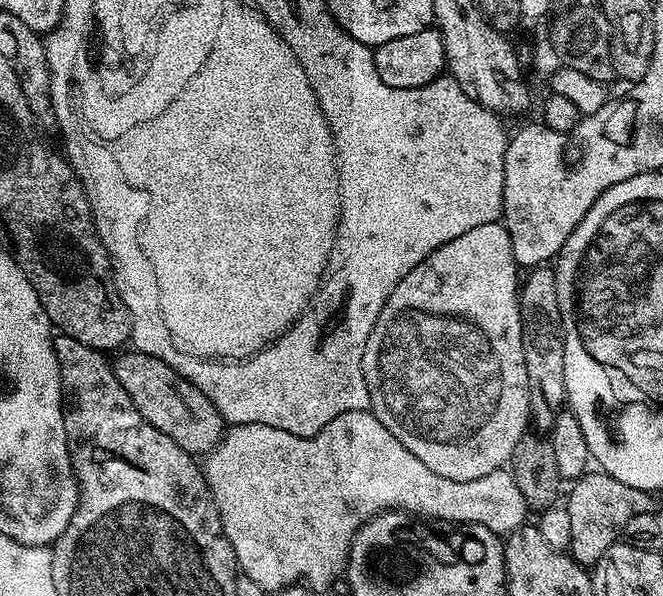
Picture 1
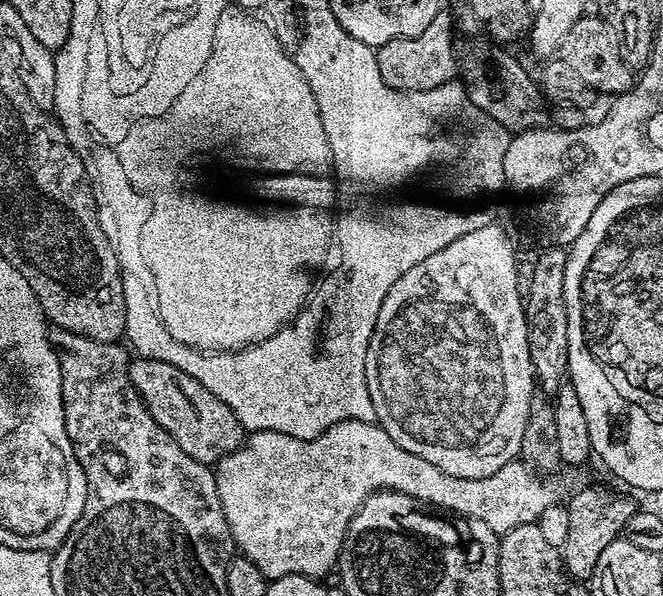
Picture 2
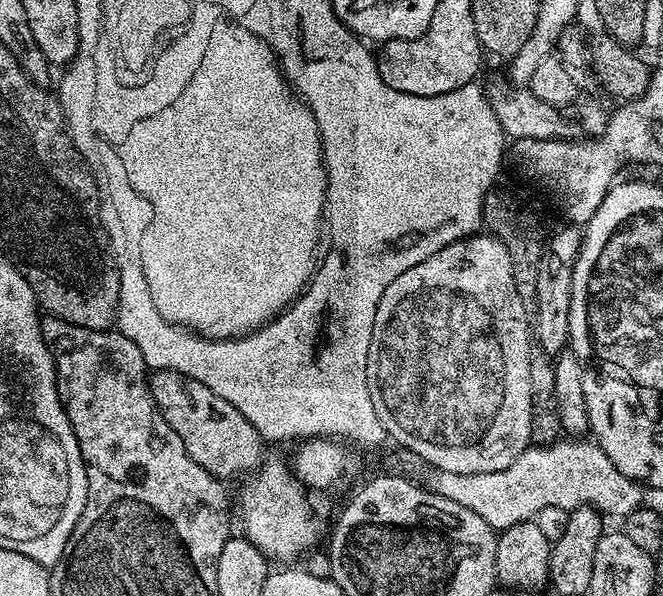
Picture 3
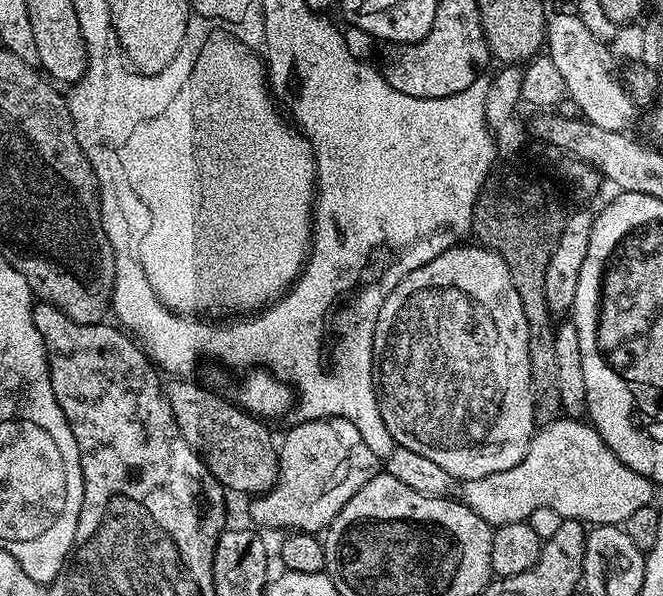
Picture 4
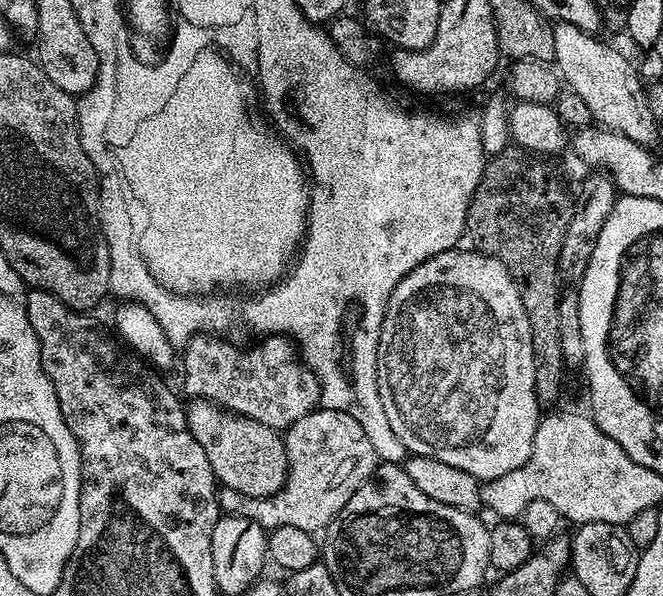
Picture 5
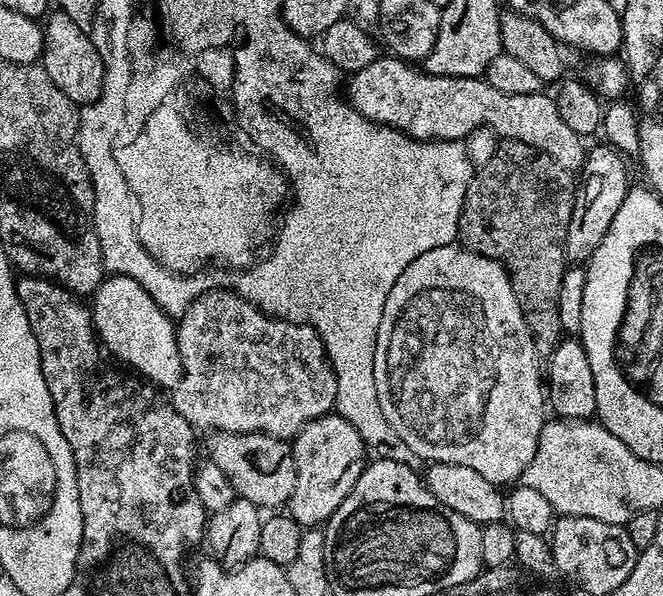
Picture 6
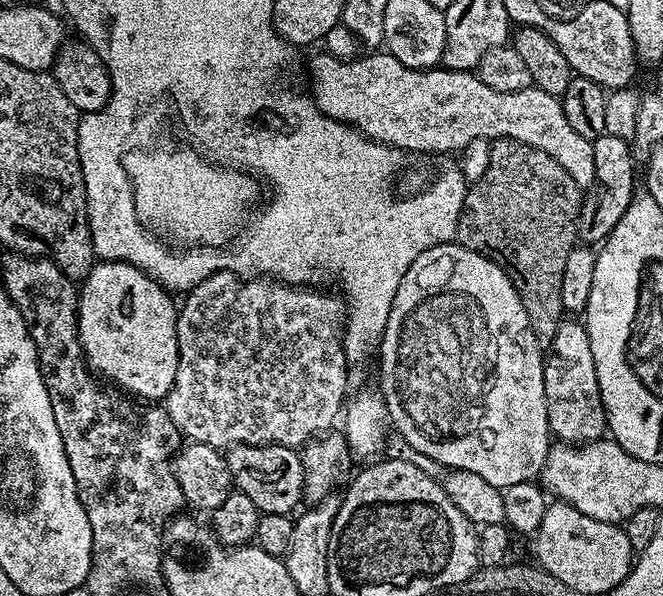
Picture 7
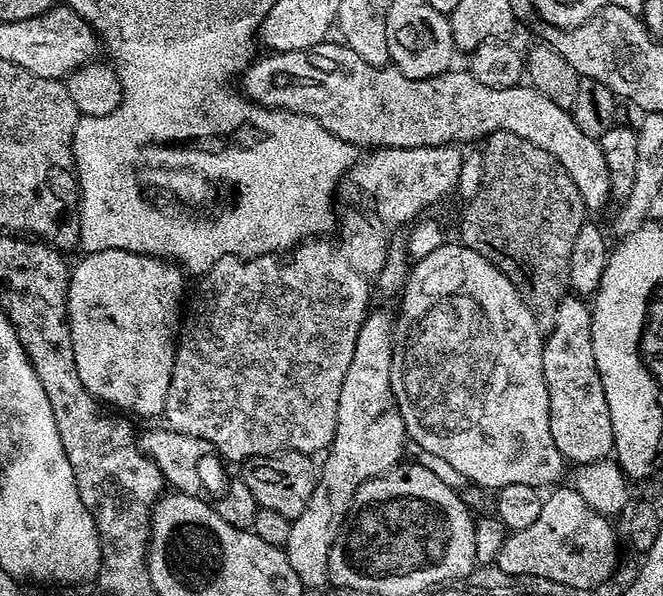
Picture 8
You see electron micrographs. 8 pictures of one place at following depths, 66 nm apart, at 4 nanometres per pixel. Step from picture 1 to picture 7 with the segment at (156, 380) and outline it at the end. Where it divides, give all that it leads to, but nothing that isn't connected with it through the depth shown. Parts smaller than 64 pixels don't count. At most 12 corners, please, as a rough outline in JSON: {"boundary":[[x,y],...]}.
{"boundary":[[234,444],[233,485],[261,514],[287,516],[305,499],[301,453]]}

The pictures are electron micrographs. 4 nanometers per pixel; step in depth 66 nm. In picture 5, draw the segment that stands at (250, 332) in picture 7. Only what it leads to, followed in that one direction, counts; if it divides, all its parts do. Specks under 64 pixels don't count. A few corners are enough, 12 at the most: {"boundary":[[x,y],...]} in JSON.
{"boundary":[[285,337],[183,345],[184,392],[285,430],[321,403]]}

